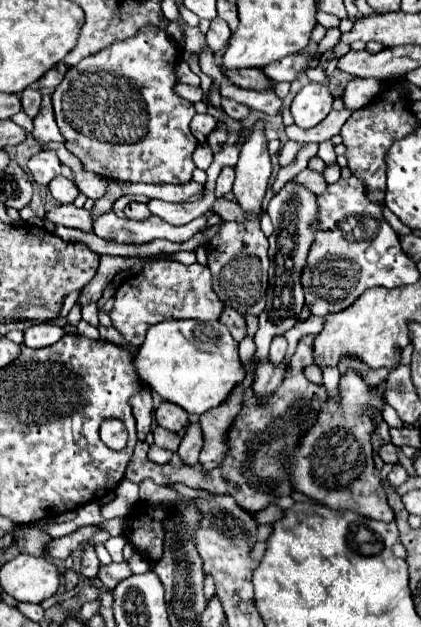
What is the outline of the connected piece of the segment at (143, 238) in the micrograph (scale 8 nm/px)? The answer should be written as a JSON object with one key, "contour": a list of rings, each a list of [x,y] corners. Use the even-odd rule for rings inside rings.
{"contour":[[[106,212],[94,218],[94,234],[106,240],[116,240],[124,244],[144,244],[156,238],[164,238],[170,242],[186,242],[196,232],[206,226],[206,216],[198,216],[184,226],[172,226],[158,216],[150,216],[142,222],[118,218],[114,212]]]}

